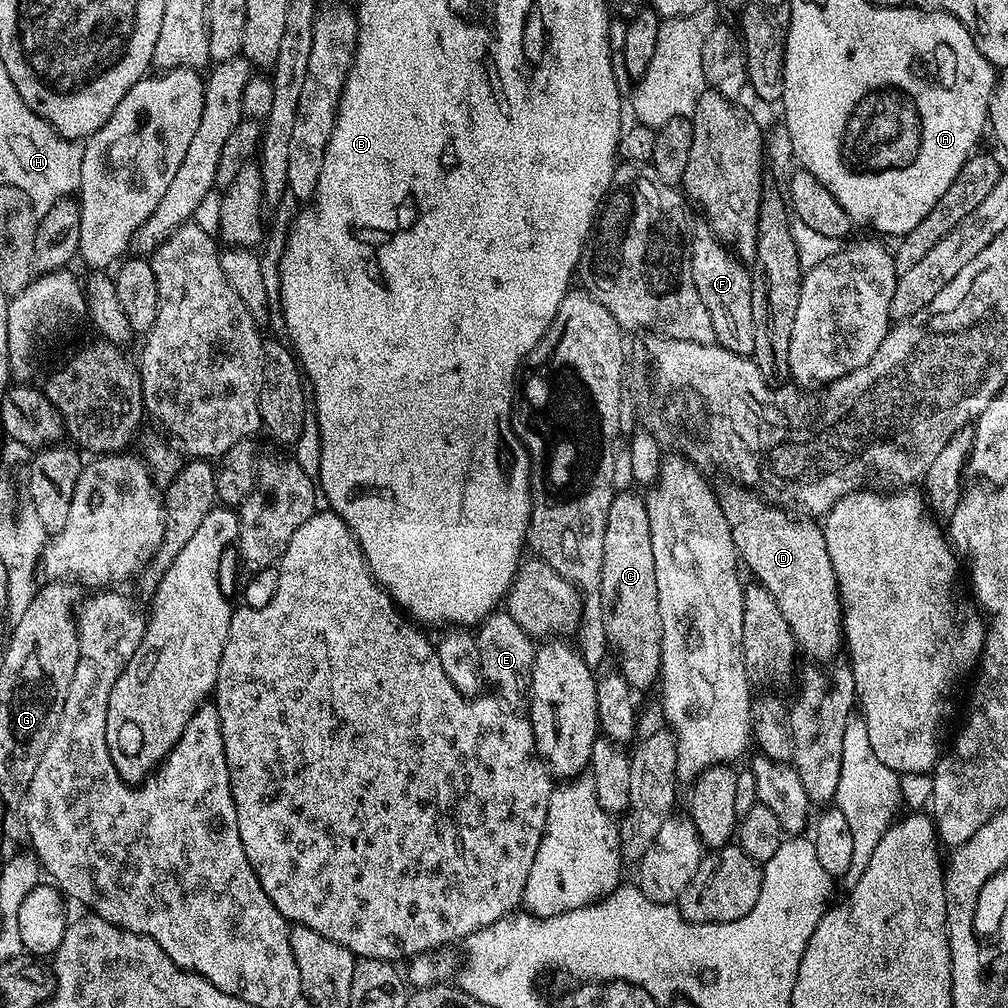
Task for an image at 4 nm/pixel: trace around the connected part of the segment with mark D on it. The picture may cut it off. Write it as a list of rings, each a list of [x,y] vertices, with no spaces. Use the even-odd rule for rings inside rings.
[[[735,487],[721,491],[718,499],[743,567],[745,564],[778,602],[778,610],[782,610],[782,618],[790,626],[797,649],[803,655],[805,652],[812,662],[835,661],[846,644],[844,609],[823,527],[815,519],[789,514],[753,489]]]

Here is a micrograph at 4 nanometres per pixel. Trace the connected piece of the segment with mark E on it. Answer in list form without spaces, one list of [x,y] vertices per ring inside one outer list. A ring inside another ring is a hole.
[[[497,610],[481,620],[474,635],[478,642],[478,654],[482,658],[482,674],[485,681],[494,687],[495,695],[509,706],[525,703],[532,687],[532,667],[536,657],[537,645],[514,618],[505,610]]]

